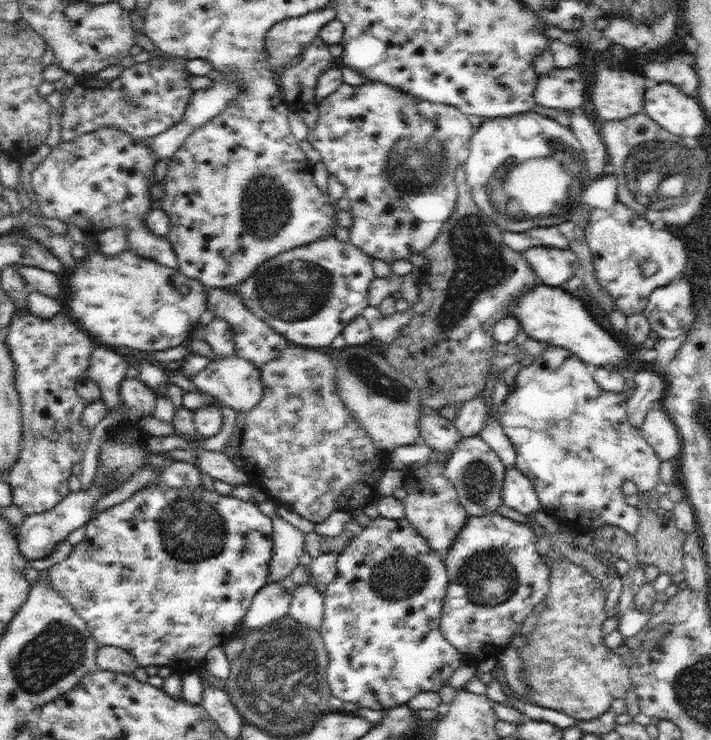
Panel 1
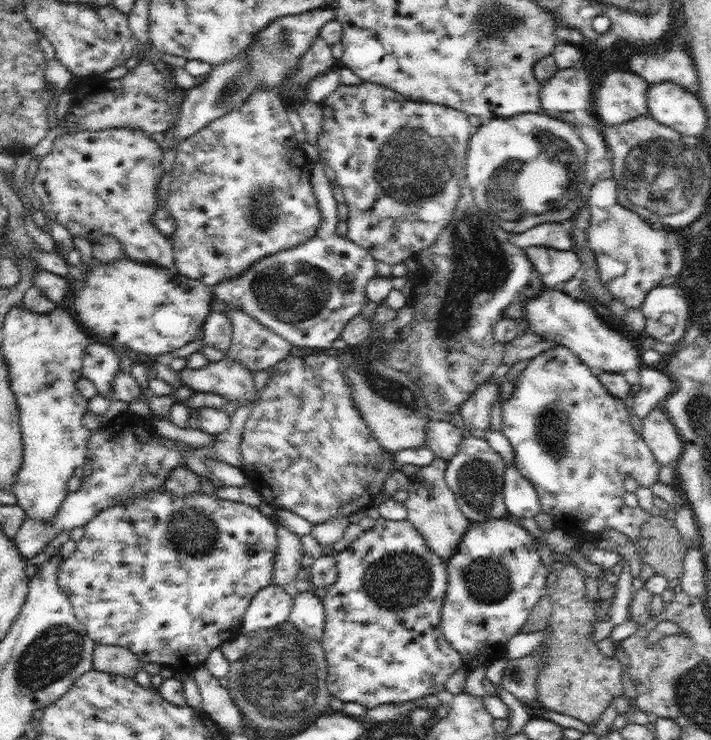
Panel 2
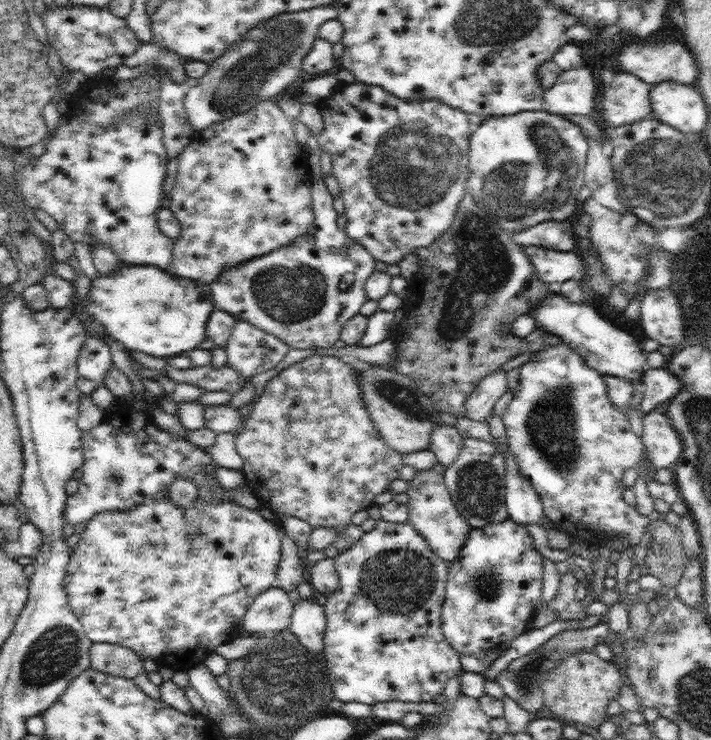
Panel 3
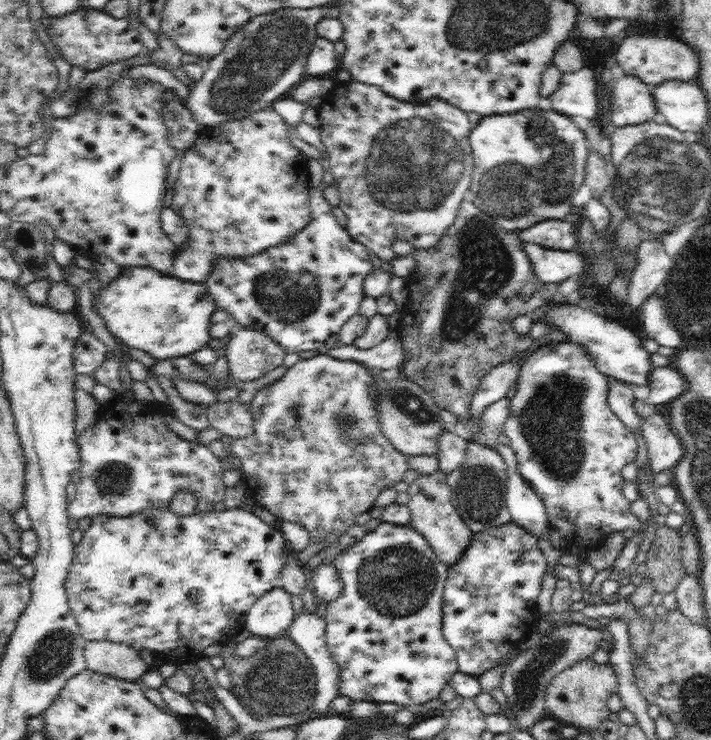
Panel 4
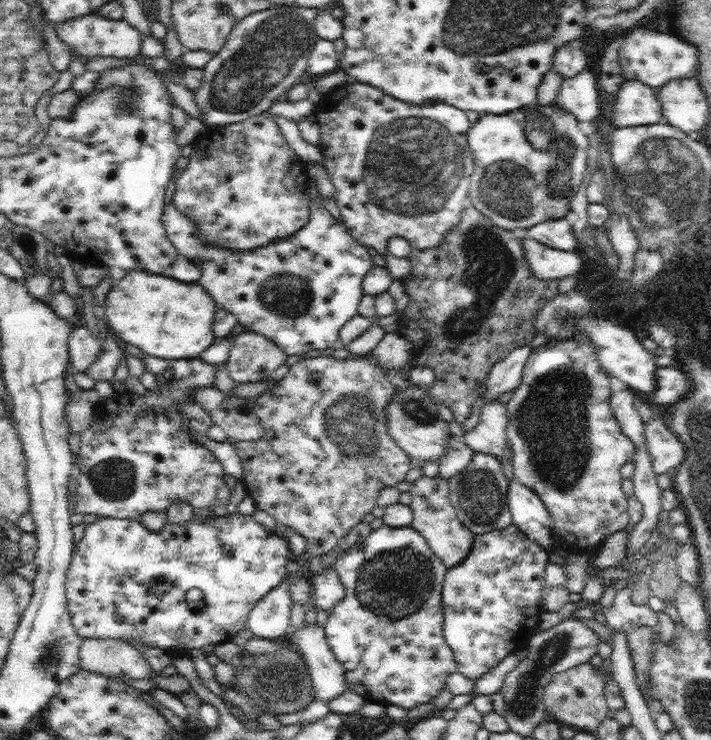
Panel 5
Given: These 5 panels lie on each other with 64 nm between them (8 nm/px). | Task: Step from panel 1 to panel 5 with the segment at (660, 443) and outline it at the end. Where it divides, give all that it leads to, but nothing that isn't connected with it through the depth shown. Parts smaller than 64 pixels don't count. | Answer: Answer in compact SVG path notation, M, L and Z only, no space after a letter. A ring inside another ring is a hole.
M655 414L643 426L643 436L647 442L647 452L653 462L653 472L659 474L673 474L675 468L685 458L685 444L661 422L659 414Z

